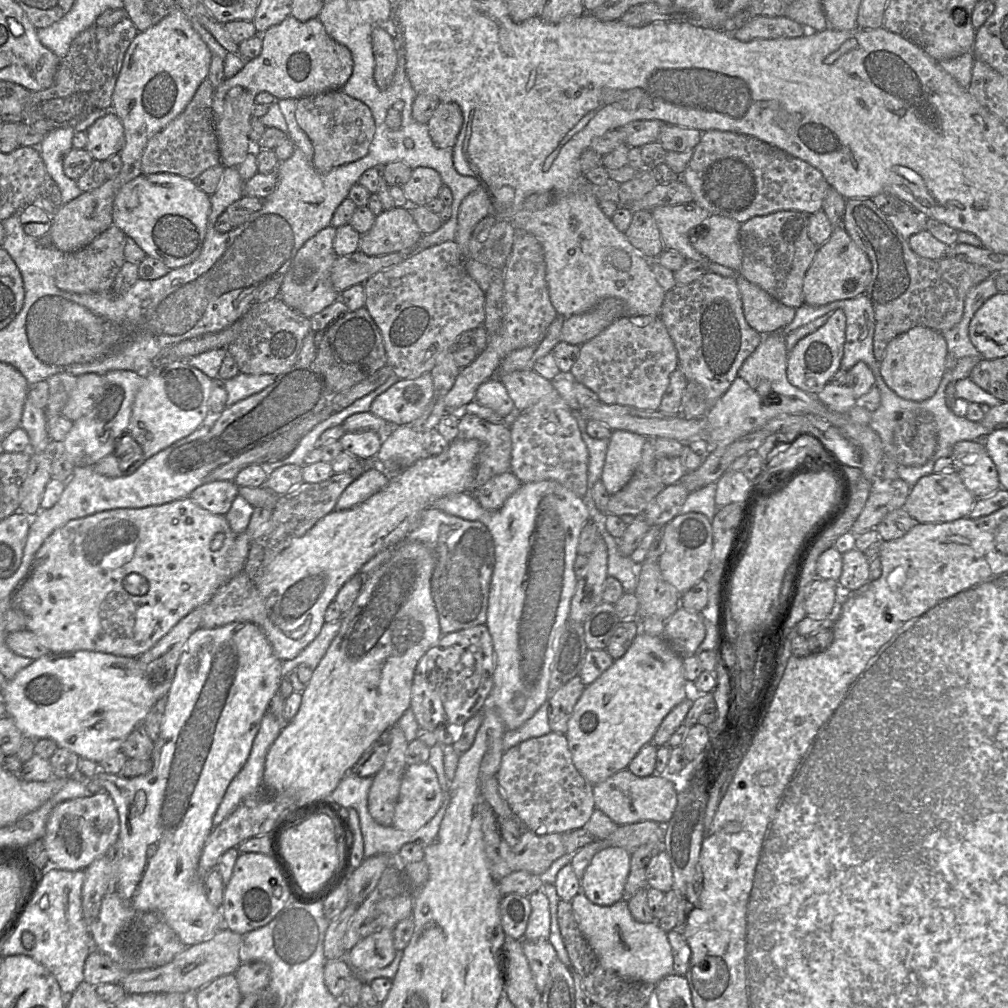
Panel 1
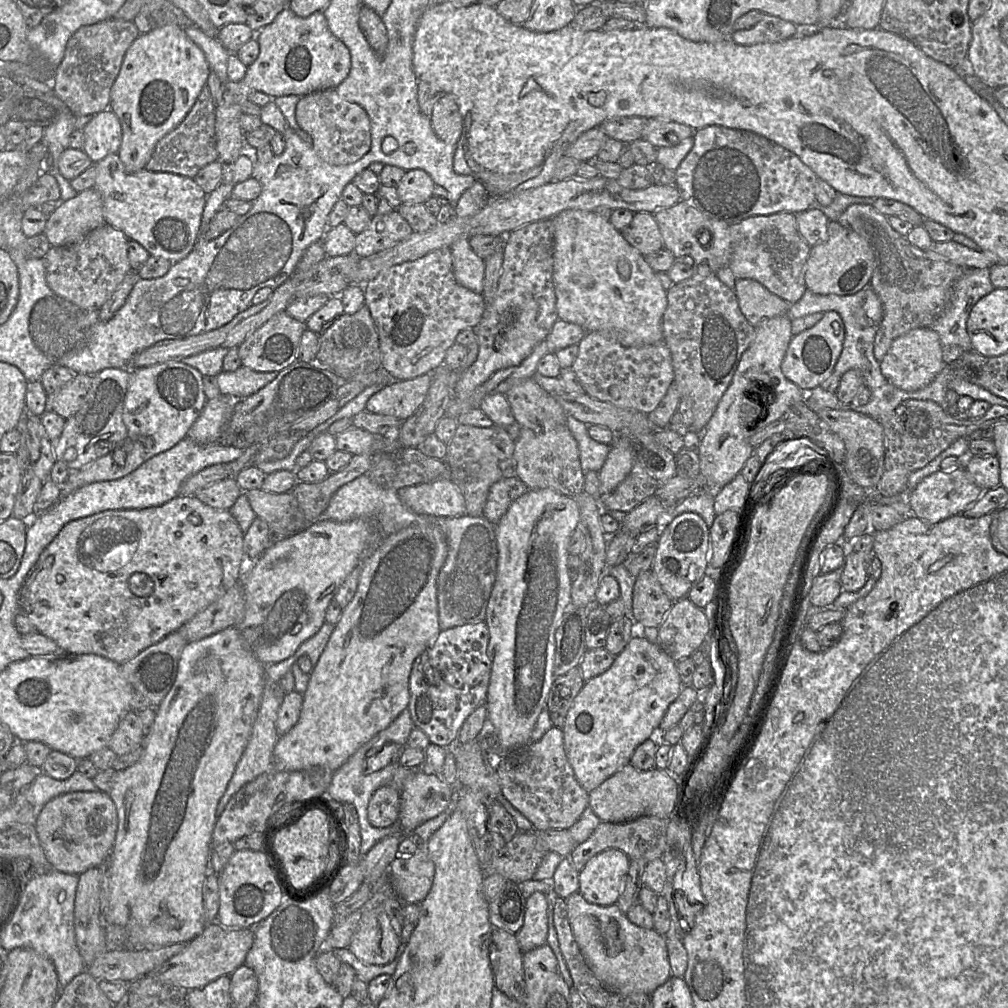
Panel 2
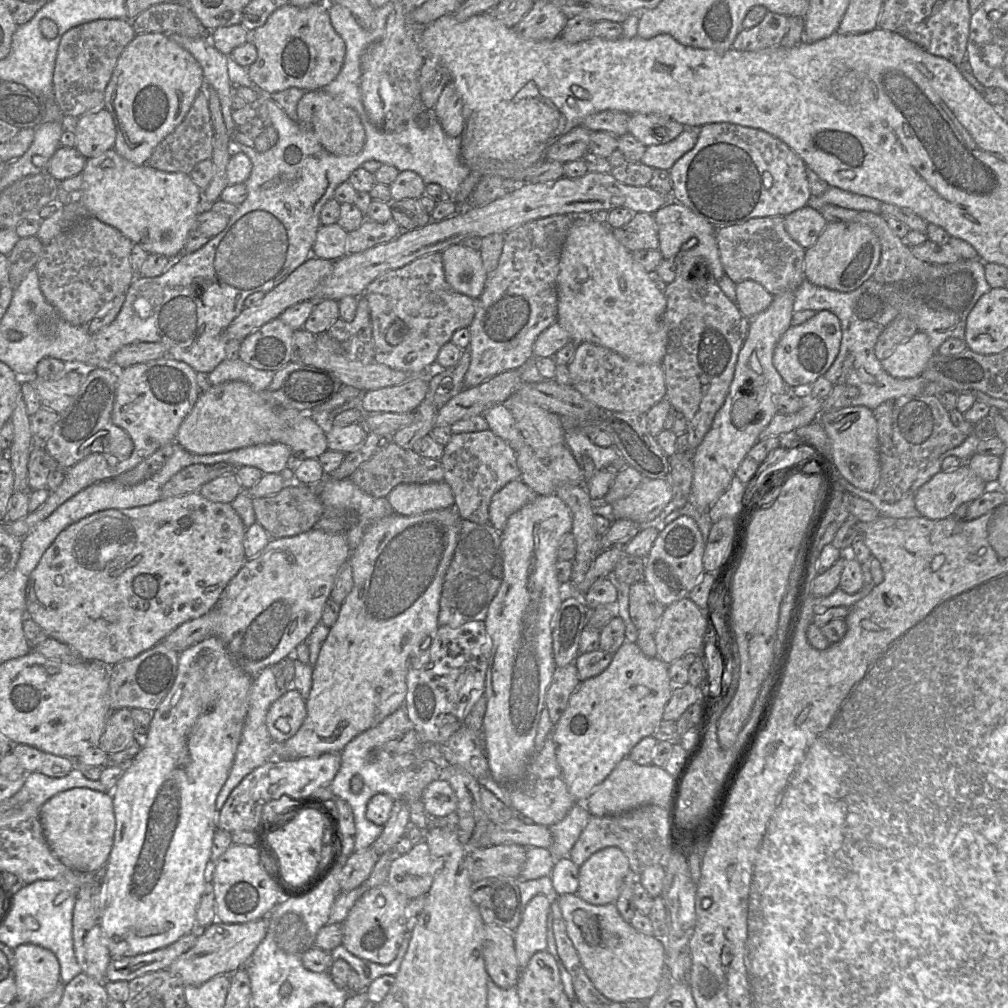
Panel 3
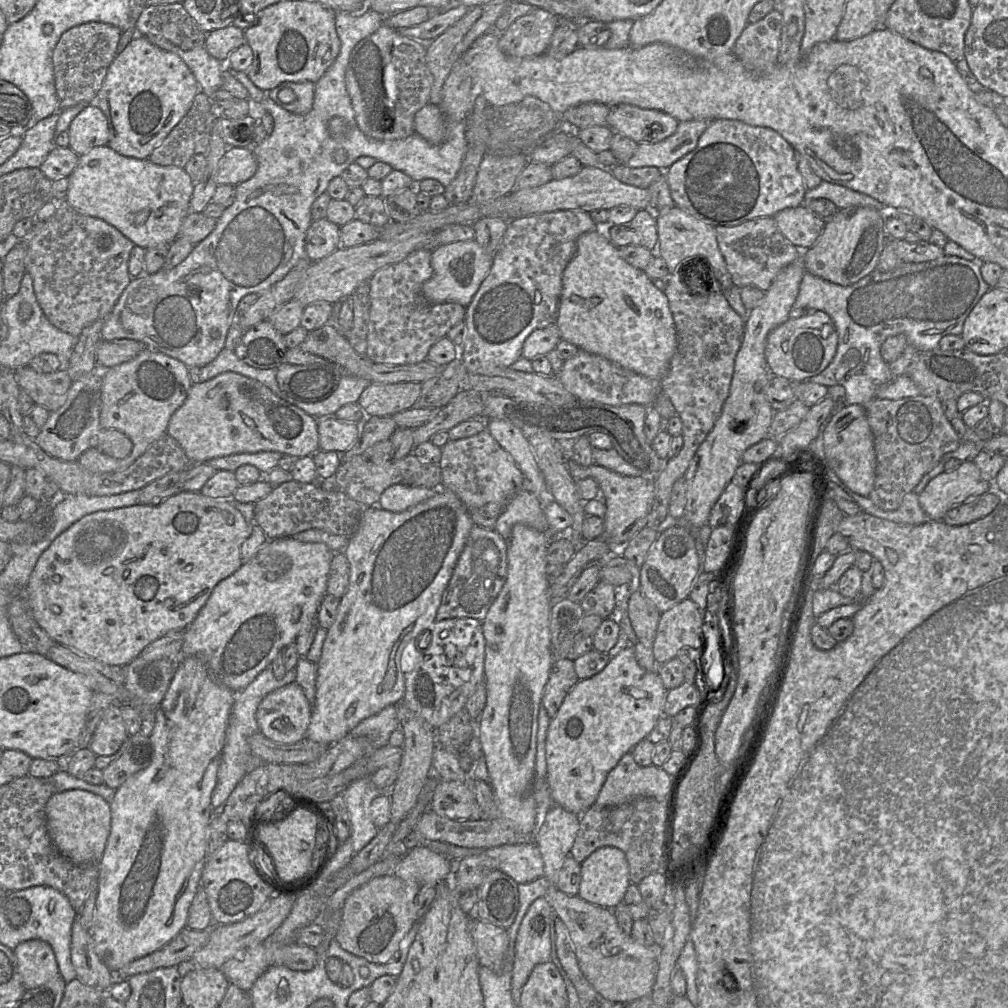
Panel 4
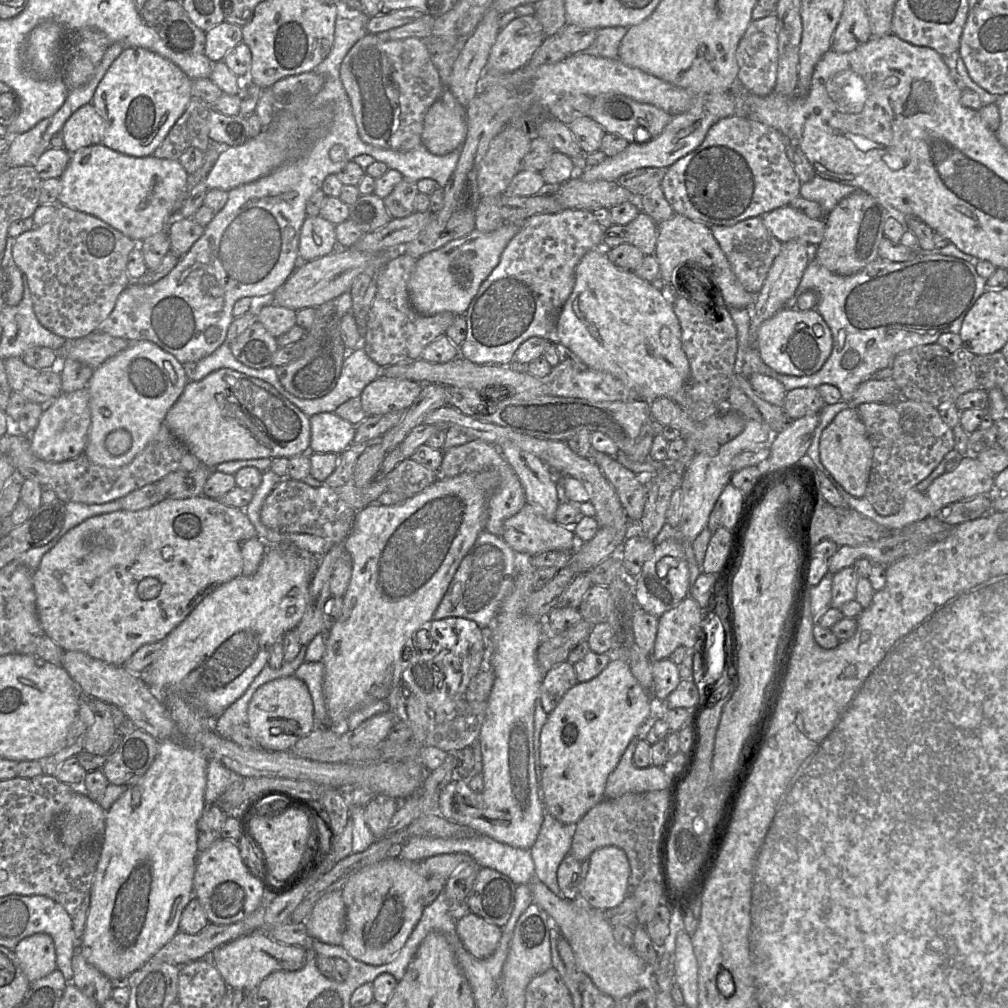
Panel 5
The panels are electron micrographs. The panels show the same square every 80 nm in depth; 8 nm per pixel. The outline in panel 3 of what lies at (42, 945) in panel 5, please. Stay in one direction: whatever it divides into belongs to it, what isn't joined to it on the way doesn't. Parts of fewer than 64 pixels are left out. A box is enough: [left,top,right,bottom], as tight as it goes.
[13,944,60,999]

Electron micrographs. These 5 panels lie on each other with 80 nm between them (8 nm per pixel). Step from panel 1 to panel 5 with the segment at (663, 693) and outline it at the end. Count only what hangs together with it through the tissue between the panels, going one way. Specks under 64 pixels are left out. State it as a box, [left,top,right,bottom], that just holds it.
[540,659,664,826]

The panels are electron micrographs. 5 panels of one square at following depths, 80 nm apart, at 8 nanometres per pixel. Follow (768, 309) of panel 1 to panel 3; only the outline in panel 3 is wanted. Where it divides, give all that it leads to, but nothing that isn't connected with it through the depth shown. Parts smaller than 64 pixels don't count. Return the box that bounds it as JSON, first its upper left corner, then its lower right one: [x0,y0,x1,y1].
[736,280,773,319]

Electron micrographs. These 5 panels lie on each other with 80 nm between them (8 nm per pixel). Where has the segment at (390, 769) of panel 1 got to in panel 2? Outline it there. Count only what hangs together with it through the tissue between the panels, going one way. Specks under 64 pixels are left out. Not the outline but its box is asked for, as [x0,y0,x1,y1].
[367,785,400,828]

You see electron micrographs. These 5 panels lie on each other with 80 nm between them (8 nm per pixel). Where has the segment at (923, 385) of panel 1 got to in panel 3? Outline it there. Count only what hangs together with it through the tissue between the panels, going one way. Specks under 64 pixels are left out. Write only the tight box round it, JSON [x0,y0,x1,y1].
[881,331,934,378]

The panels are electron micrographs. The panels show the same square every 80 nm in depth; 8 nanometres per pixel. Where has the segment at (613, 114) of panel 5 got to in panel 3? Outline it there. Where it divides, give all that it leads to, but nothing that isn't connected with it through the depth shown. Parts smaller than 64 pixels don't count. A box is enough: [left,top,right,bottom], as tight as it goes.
[628,114,685,146]

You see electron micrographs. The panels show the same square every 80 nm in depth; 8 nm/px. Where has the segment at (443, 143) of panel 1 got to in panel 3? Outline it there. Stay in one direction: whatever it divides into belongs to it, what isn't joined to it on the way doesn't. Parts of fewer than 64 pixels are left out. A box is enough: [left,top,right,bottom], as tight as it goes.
[433,81,463,137]

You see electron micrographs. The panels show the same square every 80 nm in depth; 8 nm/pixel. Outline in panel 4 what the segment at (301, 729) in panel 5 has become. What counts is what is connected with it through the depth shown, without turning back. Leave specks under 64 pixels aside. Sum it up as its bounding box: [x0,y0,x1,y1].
[258,682,311,743]

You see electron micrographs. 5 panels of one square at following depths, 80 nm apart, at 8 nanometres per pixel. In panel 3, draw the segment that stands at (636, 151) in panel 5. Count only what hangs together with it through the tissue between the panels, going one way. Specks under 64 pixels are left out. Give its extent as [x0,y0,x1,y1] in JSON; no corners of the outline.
[640,127,701,170]

